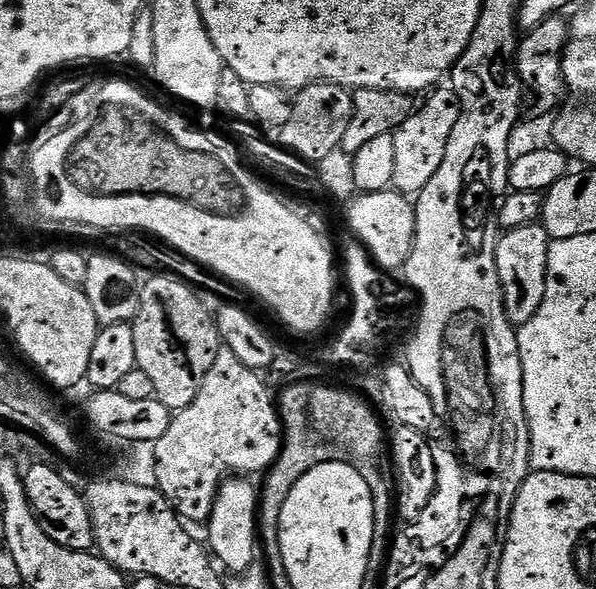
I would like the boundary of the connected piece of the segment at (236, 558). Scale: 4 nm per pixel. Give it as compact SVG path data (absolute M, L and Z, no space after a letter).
M247 477L224 479L219 485L211 517L205 524L210 554L224 572L231 571L227 573L250 571L255 555L257 559L257 487L251 483L254 482Z

